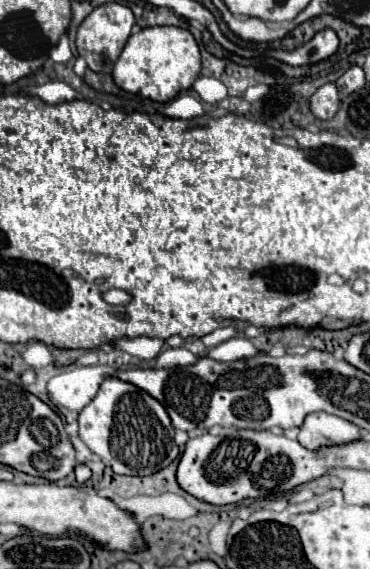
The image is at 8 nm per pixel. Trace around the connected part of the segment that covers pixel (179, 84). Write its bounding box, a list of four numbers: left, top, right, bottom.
[114,25,200,103]

